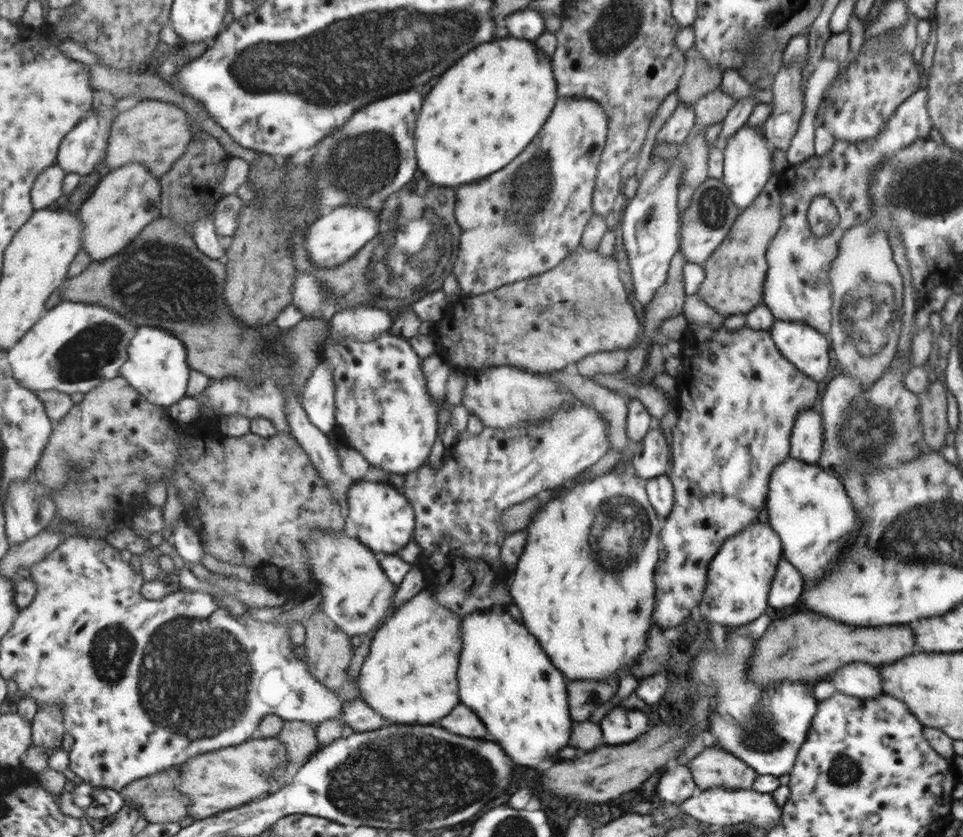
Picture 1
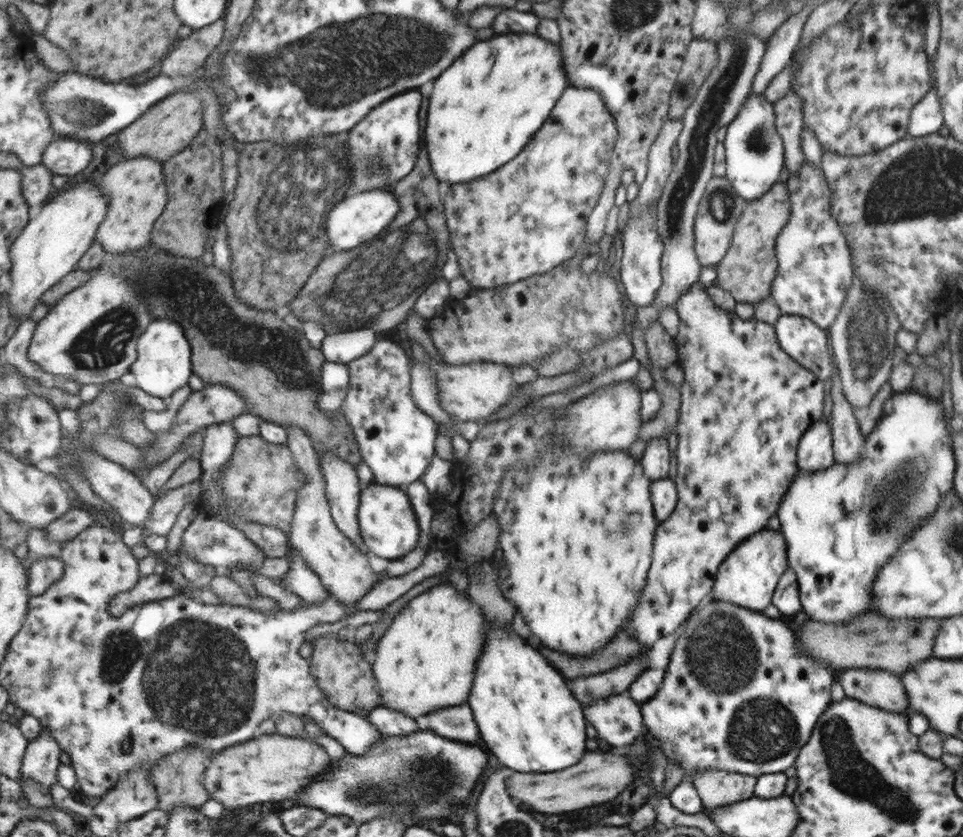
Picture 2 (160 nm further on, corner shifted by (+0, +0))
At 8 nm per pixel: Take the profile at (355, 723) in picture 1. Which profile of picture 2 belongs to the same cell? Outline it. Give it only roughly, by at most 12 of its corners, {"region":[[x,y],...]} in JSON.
{"region":[[385,706],[366,718],[388,736],[420,730],[415,718]]}

